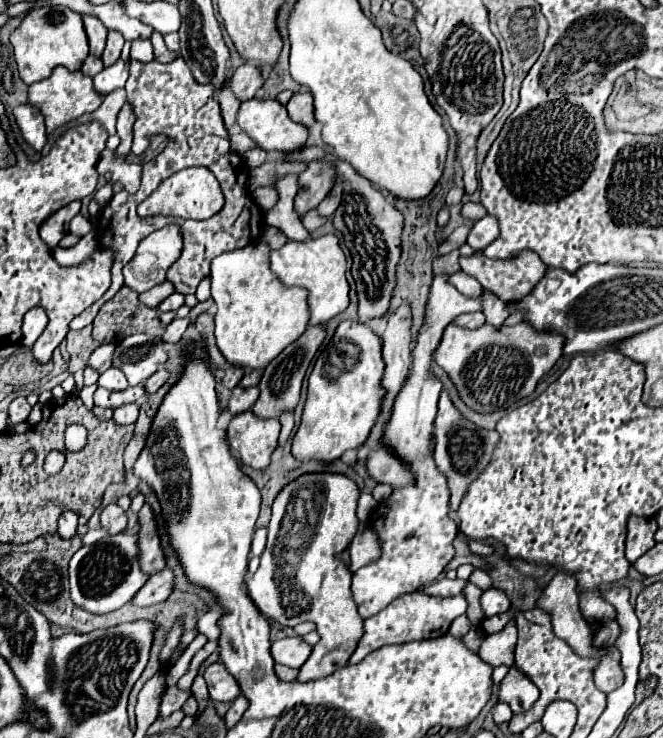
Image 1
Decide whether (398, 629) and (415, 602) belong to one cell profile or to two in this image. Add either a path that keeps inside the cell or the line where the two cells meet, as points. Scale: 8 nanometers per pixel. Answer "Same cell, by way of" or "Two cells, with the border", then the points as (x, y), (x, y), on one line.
Same cell, by way of (410, 616)

